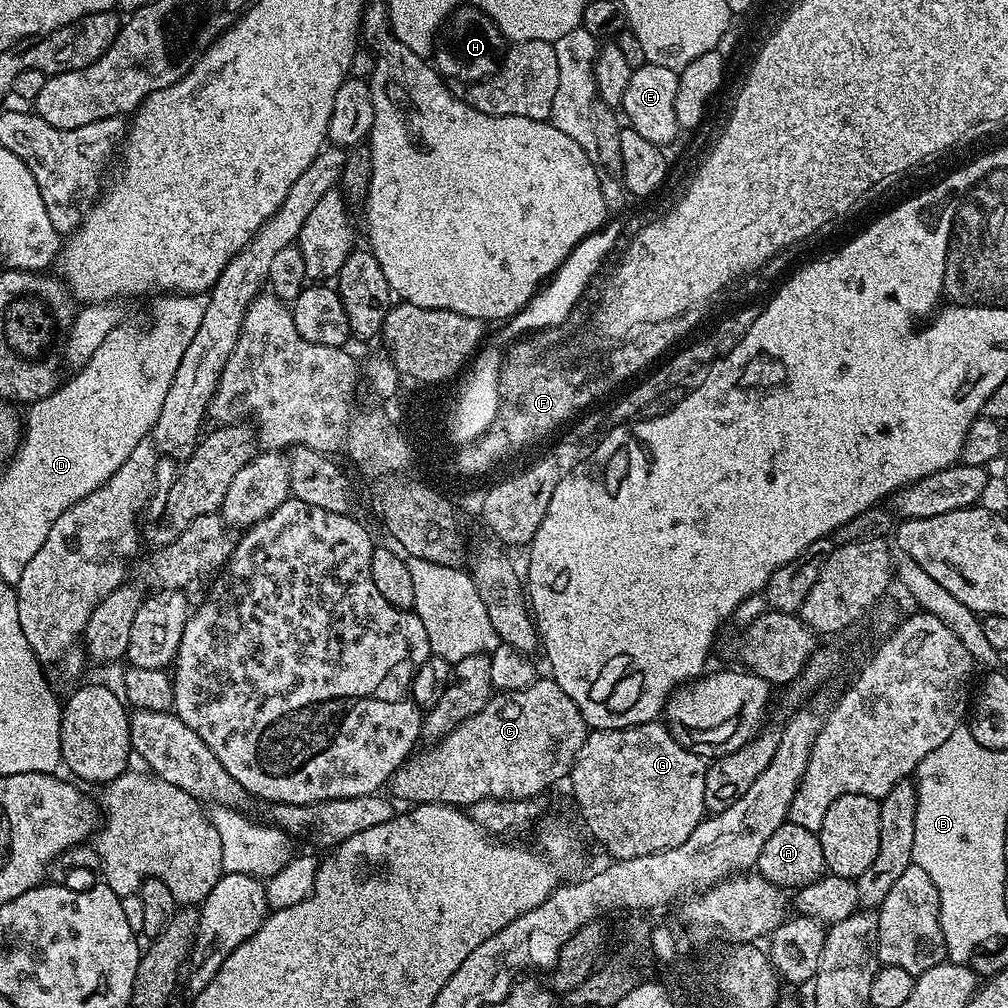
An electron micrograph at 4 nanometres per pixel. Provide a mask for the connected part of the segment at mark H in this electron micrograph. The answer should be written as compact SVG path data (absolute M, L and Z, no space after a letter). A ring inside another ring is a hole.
M471 6L465 7L463 12L464 20L456 21L456 18L452 18L443 25L434 48L434 67L445 81L461 80L461 85L467 86L496 73L506 41L498 26L488 19L485 12Z

